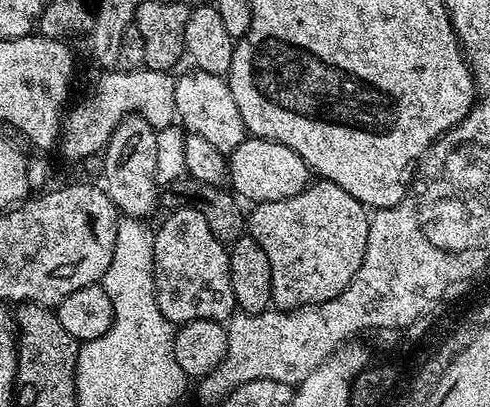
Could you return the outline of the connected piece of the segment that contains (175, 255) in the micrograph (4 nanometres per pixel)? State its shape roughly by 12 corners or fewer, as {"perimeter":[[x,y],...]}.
{"perimeter":[[186,204],[154,233],[172,324],[228,323],[229,251]]}

